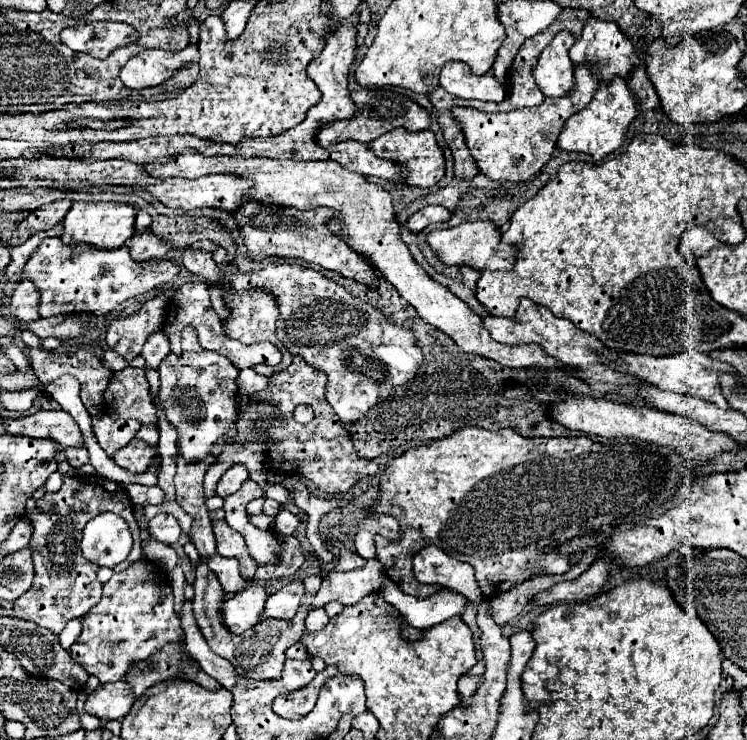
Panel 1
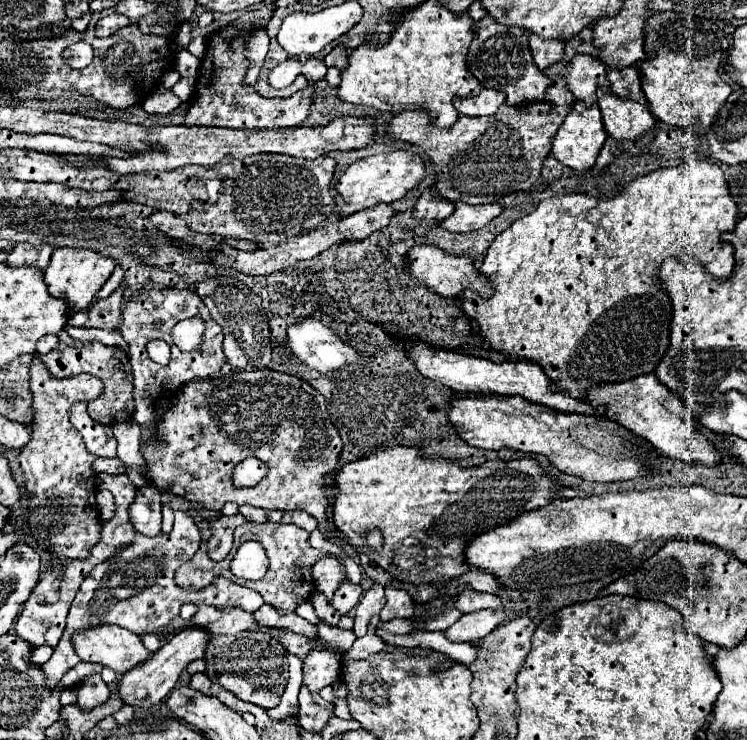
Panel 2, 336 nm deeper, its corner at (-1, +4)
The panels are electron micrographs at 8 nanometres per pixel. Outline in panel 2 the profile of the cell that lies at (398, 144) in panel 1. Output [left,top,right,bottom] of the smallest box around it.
[335,149,427,215]

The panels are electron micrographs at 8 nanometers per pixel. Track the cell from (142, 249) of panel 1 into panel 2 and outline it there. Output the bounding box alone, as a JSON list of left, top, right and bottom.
[85,285,127,329]

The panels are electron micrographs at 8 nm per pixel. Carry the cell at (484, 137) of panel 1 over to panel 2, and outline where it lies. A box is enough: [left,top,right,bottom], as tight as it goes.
[389,101,571,205]

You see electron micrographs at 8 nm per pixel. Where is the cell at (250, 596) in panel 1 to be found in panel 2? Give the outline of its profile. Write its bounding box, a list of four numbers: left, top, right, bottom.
[117,627,213,709]

